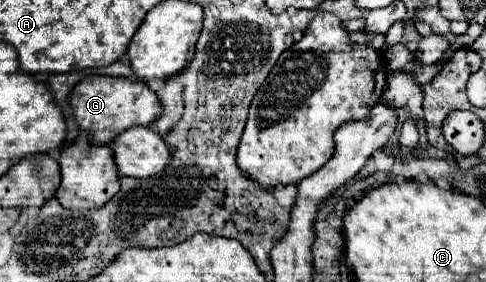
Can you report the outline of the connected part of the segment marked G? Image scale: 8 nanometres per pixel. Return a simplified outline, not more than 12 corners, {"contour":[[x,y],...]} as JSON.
{"contour":[[87,75],[69,105],[91,143],[161,111],[143,81]]}

